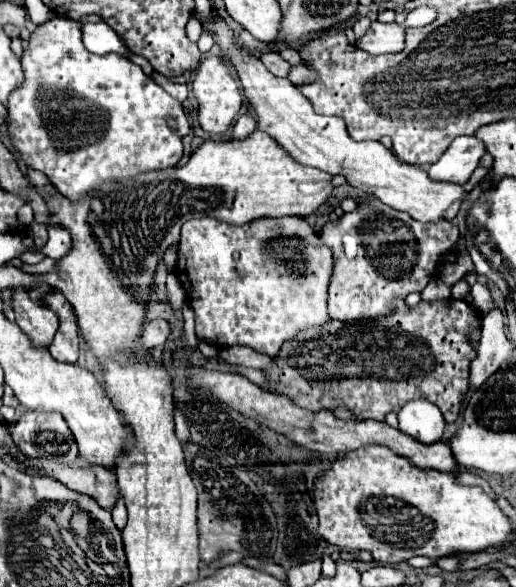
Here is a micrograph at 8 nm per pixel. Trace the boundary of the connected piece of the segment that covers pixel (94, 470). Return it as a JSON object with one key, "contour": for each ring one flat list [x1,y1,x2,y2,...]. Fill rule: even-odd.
{"contour":[[80,458,72,464,58,462,40,462,32,460,32,464,42,466,52,478,60,480,64,486,92,496,102,508,112,508,118,498,118,486,114,484,114,472,82,462]]}

